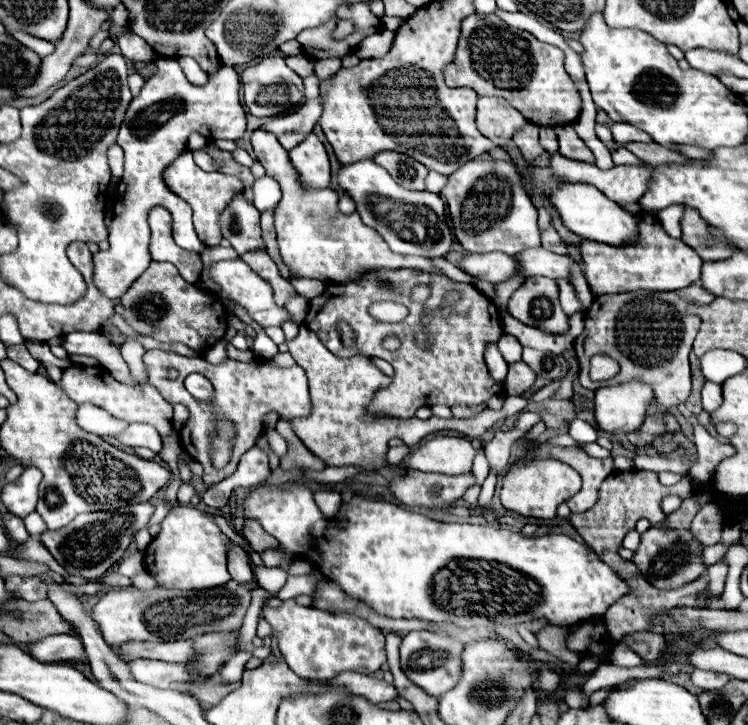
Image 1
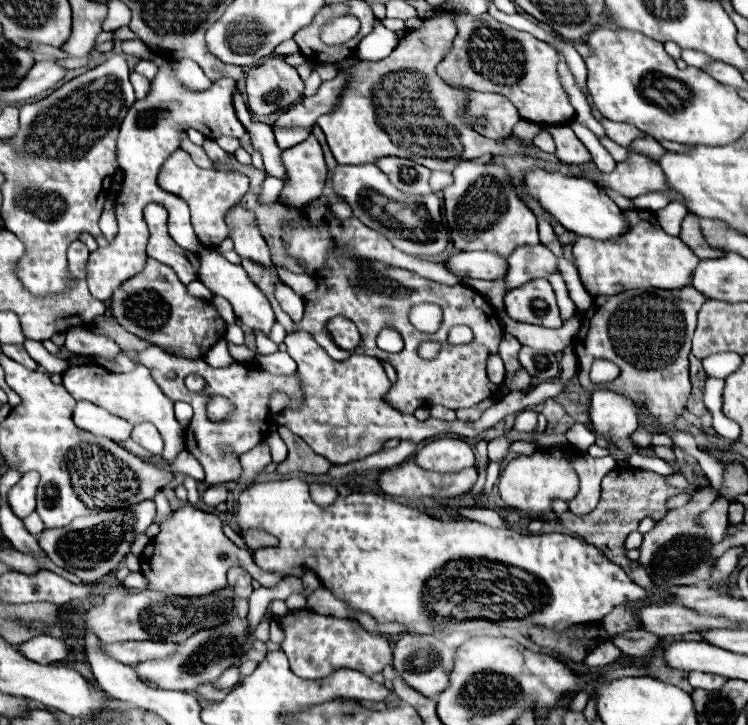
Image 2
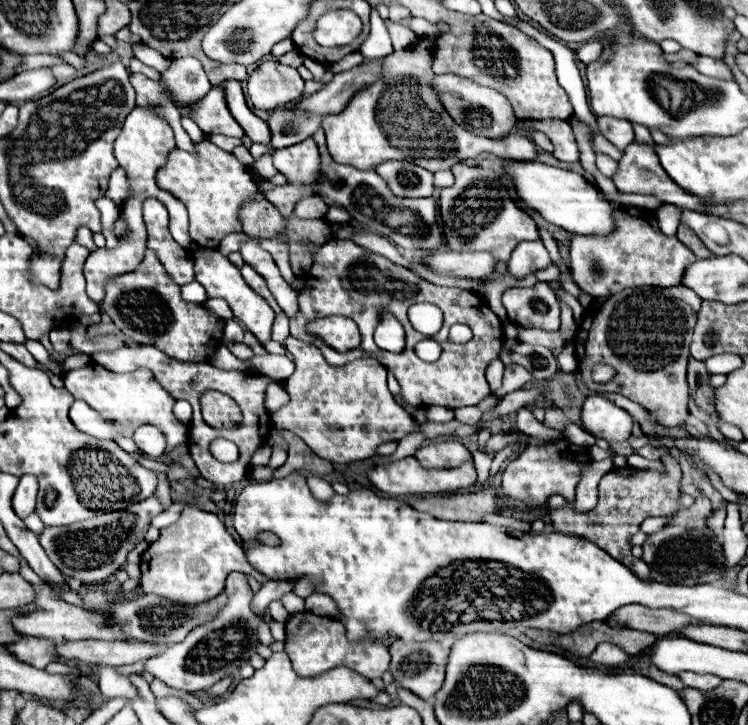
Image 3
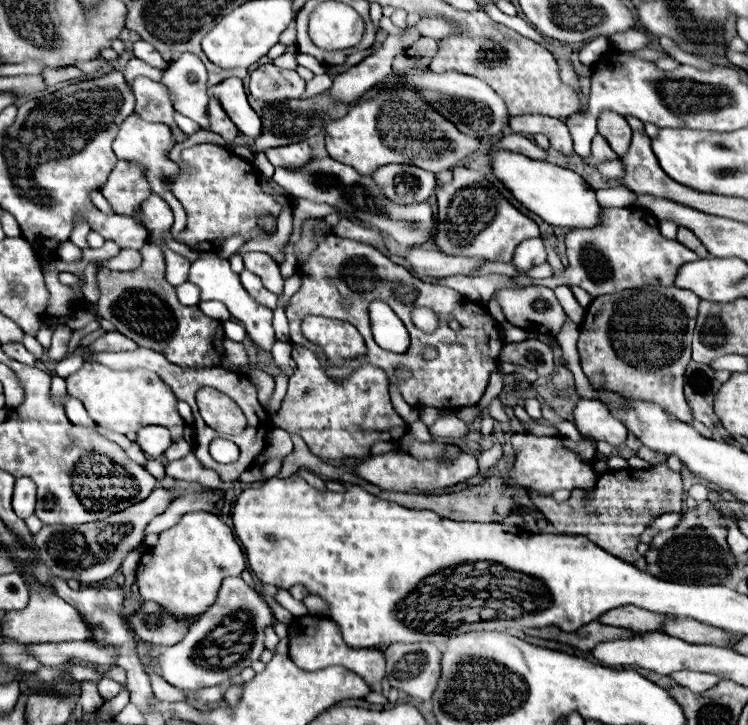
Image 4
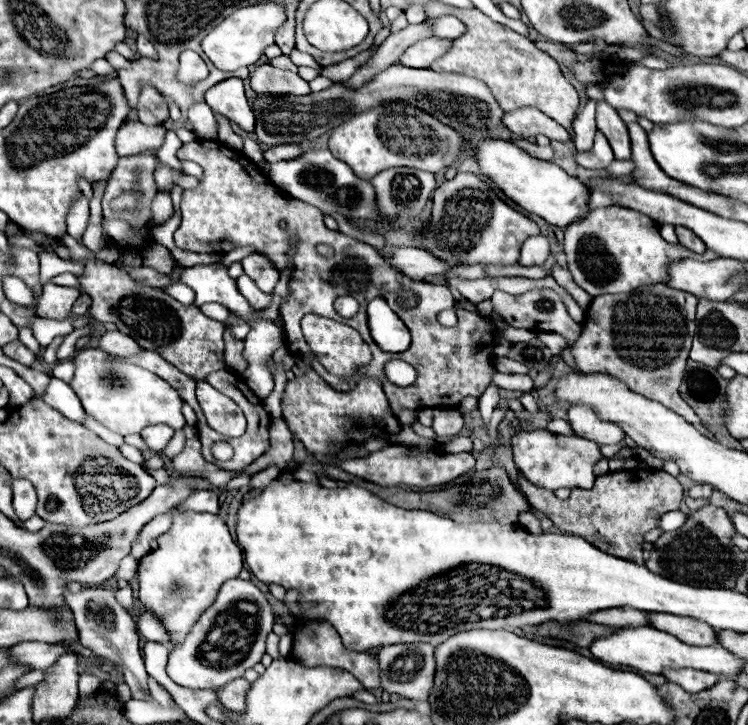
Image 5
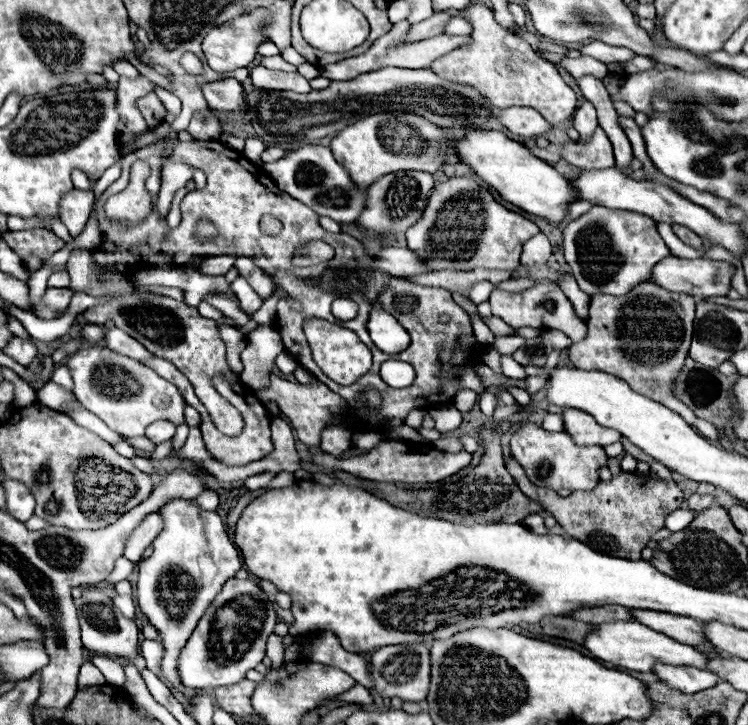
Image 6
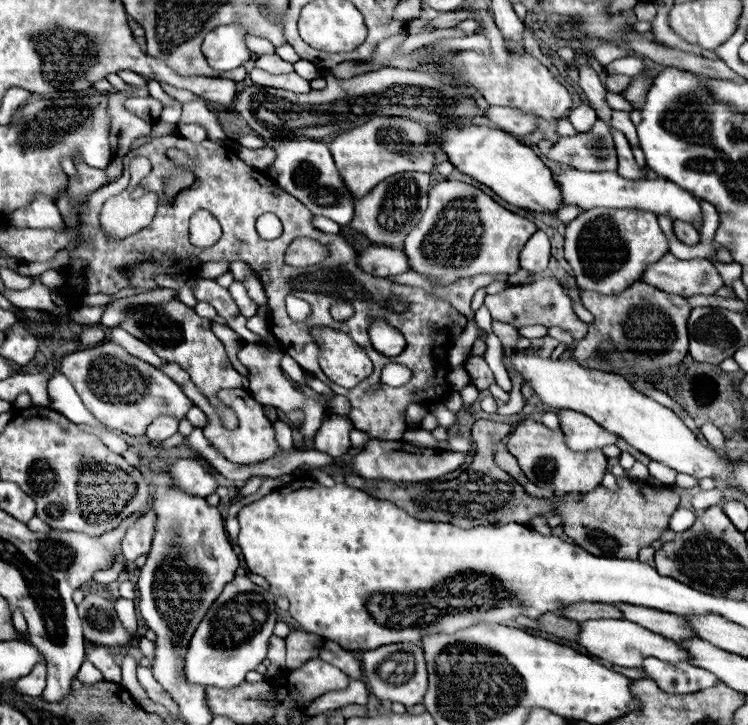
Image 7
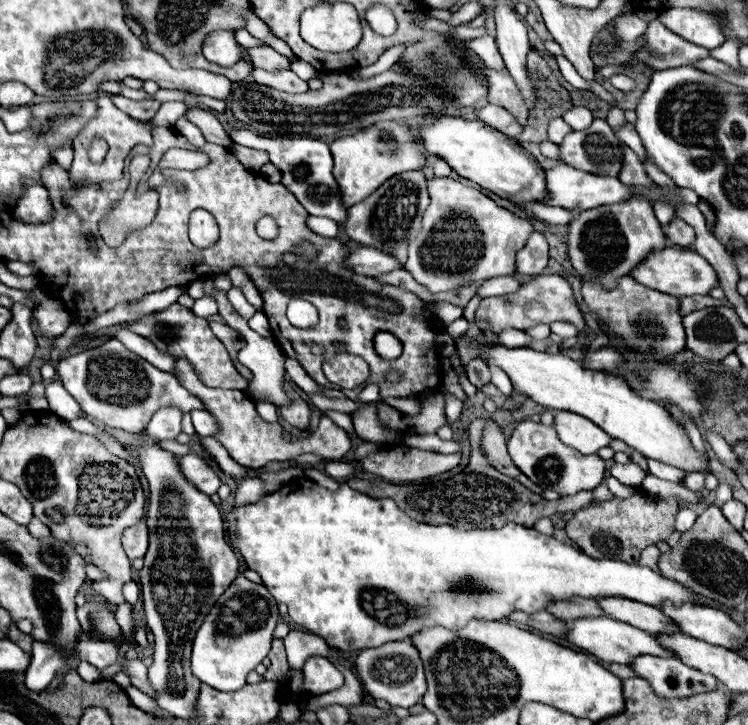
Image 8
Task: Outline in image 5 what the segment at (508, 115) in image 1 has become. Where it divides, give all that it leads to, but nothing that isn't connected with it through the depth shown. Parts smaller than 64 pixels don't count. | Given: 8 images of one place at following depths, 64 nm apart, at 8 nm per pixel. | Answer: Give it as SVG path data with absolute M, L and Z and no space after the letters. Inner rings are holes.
M390 66L384 70L384 74L378 74L368 86L362 86L360 90L348 90L340 84L330 86L322 92L312 92L308 96L260 96L254 104L256 114L256 136L258 144L264 148L280 146L280 144L302 144L312 138L322 136L324 132L330 132L332 126L338 126L344 122L344 118L350 118L352 114L358 114L358 110L370 110L372 106L378 106L380 102L388 100L404 100L412 102L414 106L420 106L422 110L428 110L434 118L440 118L440 122L452 126L454 130L466 134L466 136L480 136L488 134L490 130L496 130L502 124L504 110L492 96L490 88L470 76L464 74L440 74L428 68L408 68L408 66Z

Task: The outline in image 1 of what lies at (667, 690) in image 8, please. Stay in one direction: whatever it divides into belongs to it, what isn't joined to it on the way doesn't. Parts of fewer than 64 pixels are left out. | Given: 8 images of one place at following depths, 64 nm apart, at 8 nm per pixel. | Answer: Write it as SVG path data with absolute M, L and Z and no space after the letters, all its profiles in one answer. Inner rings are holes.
M694 670L692 672L692 684L700 686L704 690L722 690L732 678L722 672L712 672L712 670Z

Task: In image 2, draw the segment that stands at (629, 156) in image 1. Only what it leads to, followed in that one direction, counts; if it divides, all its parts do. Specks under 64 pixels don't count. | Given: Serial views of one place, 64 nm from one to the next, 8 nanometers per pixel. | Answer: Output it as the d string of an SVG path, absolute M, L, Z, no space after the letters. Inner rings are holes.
M600 138L600 142L602 142L602 146L612 154L612 158L614 158L616 162L624 162L624 160L628 160L628 156L630 156L628 148L618 146L616 142L612 142L612 140L608 140L608 138Z

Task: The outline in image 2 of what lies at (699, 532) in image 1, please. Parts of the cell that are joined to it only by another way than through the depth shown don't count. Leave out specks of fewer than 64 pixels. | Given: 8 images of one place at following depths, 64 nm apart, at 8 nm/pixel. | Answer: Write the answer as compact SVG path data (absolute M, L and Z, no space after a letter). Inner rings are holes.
M719 497L708 510L700 514L697 524L706 530L706 538L712 544L720 542L724 538L724 532L728 528L728 508L730 502L726 498Z

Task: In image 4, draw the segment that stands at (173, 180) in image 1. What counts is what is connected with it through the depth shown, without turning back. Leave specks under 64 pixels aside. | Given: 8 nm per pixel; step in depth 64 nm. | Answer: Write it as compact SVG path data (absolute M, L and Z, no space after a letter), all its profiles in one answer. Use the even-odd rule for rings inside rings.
M196 144L192 148L184 148L181 159L194 167L194 170L180 168L180 177L171 187L172 193L182 202L188 214L188 224L180 234L186 246L200 252L200 250L216 250L222 240L234 234L240 234L248 240L272 236L256 228L256 218L268 212L278 216L282 208L278 202L274 202L272 196L262 192L260 176L256 174L256 168L250 162L244 162L242 158L234 156L230 150L214 144Z

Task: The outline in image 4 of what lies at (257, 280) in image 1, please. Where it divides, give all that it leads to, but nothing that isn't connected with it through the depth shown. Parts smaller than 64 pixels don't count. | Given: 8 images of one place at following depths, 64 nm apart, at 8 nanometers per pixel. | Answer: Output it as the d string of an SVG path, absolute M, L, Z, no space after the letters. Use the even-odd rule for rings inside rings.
M200 252L200 258L198 258L196 262L192 262L190 278L188 278L188 280L194 282L194 284L200 288L202 300L222 300L222 302L228 306L230 314L232 314L236 320L244 322L244 328L246 328L248 336L252 338L252 342L254 342L258 348L270 352L272 344L276 342L276 338L274 338L274 328L272 328L272 316L274 316L274 312L272 312L270 308L258 304L258 302L244 290L244 286L240 284L240 276L238 276L236 272L232 272L228 260L220 258L220 256L214 254L214 252Z

